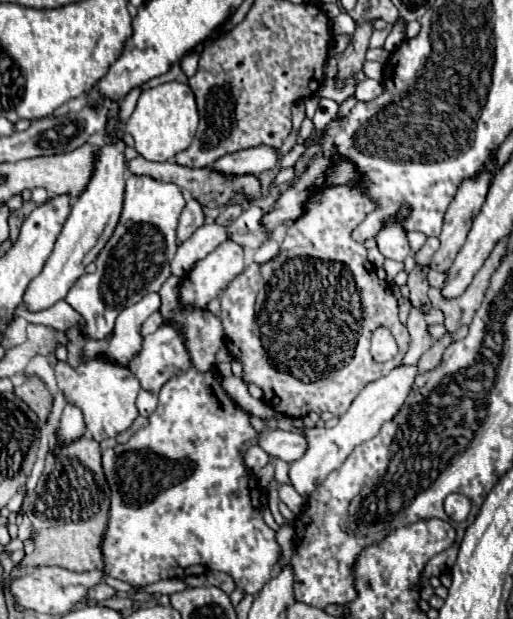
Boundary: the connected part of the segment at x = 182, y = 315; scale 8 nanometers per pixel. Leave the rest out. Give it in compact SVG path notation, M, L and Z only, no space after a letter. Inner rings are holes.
M170 276L166 280L166 284L162 286L162 290L158 292L160 298L162 298L162 306L160 306L160 312L164 316L166 322L176 322L184 328L184 334L186 334L186 346L188 346L188 352L190 352L190 358L192 358L192 366L200 372L206 372L206 370L212 370L214 364L216 364L216 352L224 346L224 330L222 330L222 322L212 316L208 310L182 310L180 306L180 300L178 300L178 286L180 286L180 280L176 276Z

